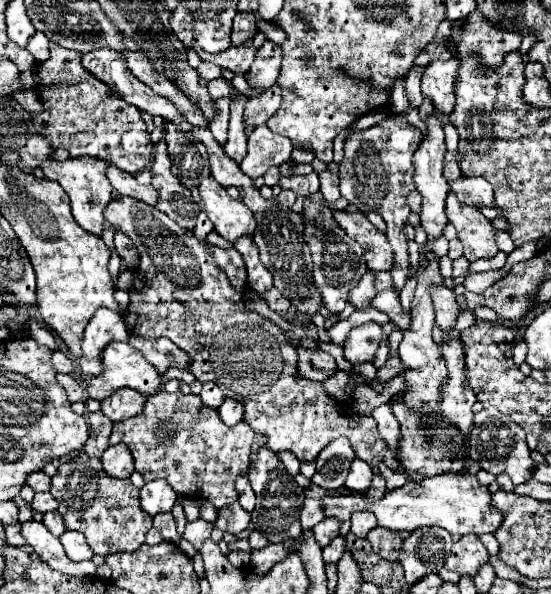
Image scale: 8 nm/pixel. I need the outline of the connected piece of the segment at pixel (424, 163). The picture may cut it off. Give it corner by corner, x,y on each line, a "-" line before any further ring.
434,114
426,116
426,134
414,154
414,174
416,174
416,190
422,194
422,228
426,230
428,238
438,238
442,234
444,224
448,222
446,212
444,212
444,202
446,202
446,194
448,194
448,180
444,178
442,170
444,170
444,156
446,156
446,142
444,142
444,130
442,130
442,122
440,118

